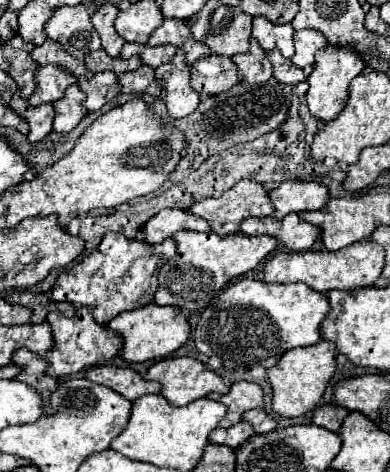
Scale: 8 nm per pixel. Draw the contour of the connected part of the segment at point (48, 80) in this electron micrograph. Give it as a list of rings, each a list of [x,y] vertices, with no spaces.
[[[47,65],[35,73],[35,81],[37,81],[37,87],[35,87],[29,103],[43,105],[43,103],[55,103],[57,99],[61,99],[65,89],[69,85],[73,85],[77,79],[71,77],[71,73],[67,73],[63,69],[55,69],[55,65]]]

